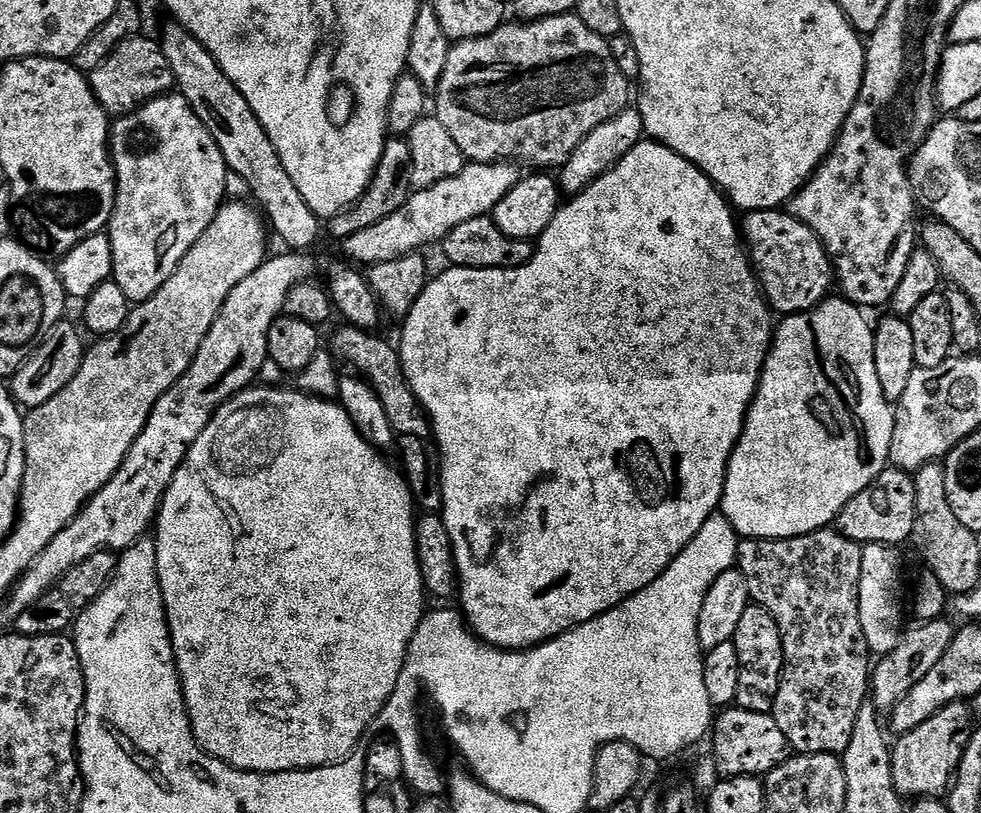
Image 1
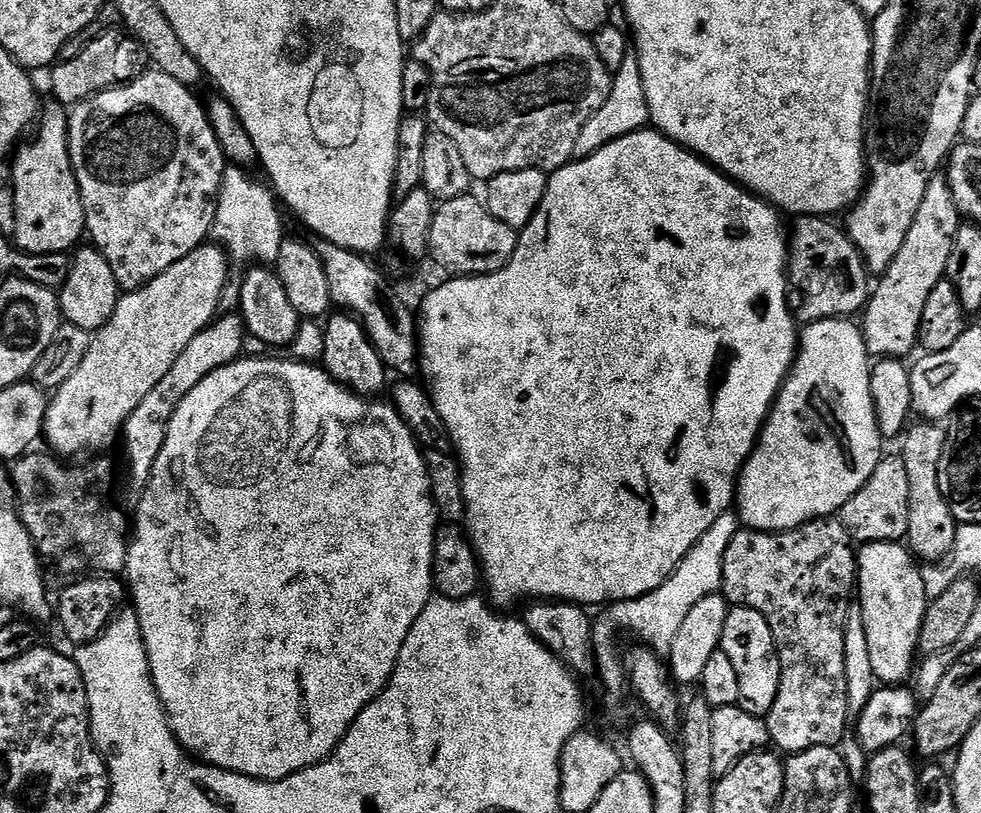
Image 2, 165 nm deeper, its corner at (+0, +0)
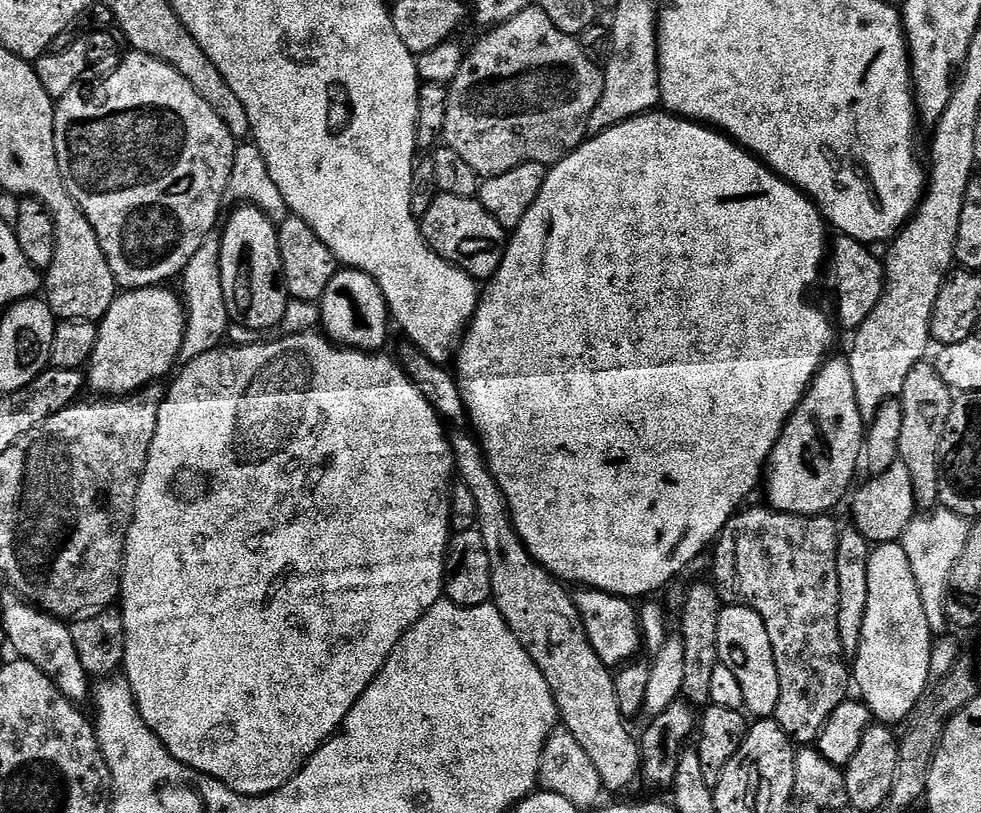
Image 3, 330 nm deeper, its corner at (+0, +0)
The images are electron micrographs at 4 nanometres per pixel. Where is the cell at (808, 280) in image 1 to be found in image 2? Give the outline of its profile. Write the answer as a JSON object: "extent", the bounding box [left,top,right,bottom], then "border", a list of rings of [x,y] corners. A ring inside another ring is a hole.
{"extent":[788,216,870,326],"border":[[[802,216],[795,221],[790,228],[788,241],[788,278],[793,289],[796,288],[804,295],[804,305],[798,308],[798,320],[801,325],[807,326],[819,320],[838,320],[852,318],[863,313],[870,295],[870,273],[864,259],[860,257],[860,251],[854,246],[854,242],[848,236],[847,231],[838,229],[832,225],[831,219],[822,216]]]}

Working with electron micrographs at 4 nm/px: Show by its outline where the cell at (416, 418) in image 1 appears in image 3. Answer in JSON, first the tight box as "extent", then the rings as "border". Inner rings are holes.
{"extent":[450,430,641,793],"border":[[[456,430],[451,433],[450,443],[452,446],[452,458],[454,472],[459,483],[470,490],[474,497],[474,506],[478,506],[476,515],[476,527],[482,534],[482,542],[486,546],[486,554],[490,557],[490,586],[492,587],[491,603],[496,605],[497,610],[506,618],[506,626],[522,642],[526,654],[542,670],[542,678],[546,678],[546,686],[550,686],[550,694],[554,694],[554,702],[558,713],[559,723],[574,739],[582,745],[582,750],[594,762],[594,770],[602,778],[605,789],[610,793],[620,792],[623,788],[631,786],[641,775],[640,771],[640,745],[635,735],[628,733],[624,725],[625,713],[620,711],[618,694],[616,693],[615,675],[604,665],[602,658],[594,654],[590,642],[586,638],[586,630],[582,626],[582,620],[576,610],[573,595],[556,577],[550,575],[547,570],[528,552],[528,547],[520,540],[520,535],[512,526],[512,516],[508,513],[508,503],[501,494],[496,479],[488,471],[488,462],[484,459],[484,450],[480,447],[479,439],[475,435]]]}

